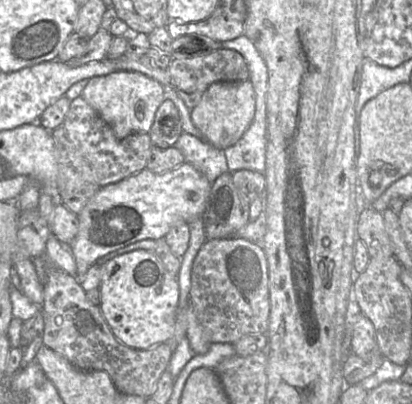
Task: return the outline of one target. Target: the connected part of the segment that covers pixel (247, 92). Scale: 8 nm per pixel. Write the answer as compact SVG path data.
M249 80L216 82L207 88L198 104L191 109L191 118L206 142L225 150L236 144L243 136L254 119L255 109L255 92Z

